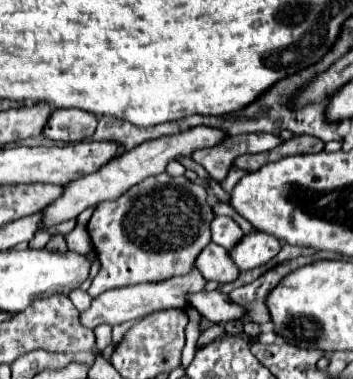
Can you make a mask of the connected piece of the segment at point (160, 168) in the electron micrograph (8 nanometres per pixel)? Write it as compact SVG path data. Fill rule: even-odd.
M191 127L191 131L181 131L179 135L165 135L159 139L151 139L147 143L141 143L139 147L133 147L129 151L123 151L119 159L111 159L111 163L103 165L95 175L87 175L83 179L75 179L75 183L67 183L63 187L63 197L55 199L51 207L45 207L43 213L43 229L51 229L63 221L75 219L81 211L87 207L97 207L101 201L115 201L119 199L127 189L141 183L143 179L151 175L159 175L165 171L167 163L185 155L195 153L199 147L215 147L215 143L221 143L227 137L225 131L219 131L217 127Z

